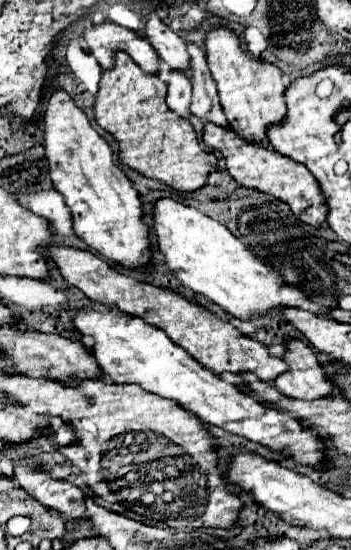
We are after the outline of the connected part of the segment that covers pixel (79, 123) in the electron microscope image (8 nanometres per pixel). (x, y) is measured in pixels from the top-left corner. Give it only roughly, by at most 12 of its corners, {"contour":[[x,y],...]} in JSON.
{"contour":[[62,88],[44,114],[52,184],[74,234],[148,264],[138,190]]}

